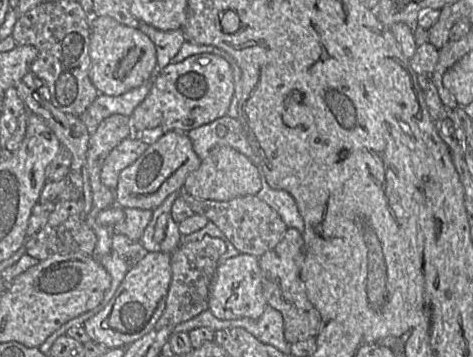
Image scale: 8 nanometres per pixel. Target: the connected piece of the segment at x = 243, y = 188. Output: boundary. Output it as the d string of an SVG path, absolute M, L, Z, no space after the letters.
M218 146L187 176L183 190L195 199L229 201L237 197L257 195L261 187L259 172L247 156L229 146Z

